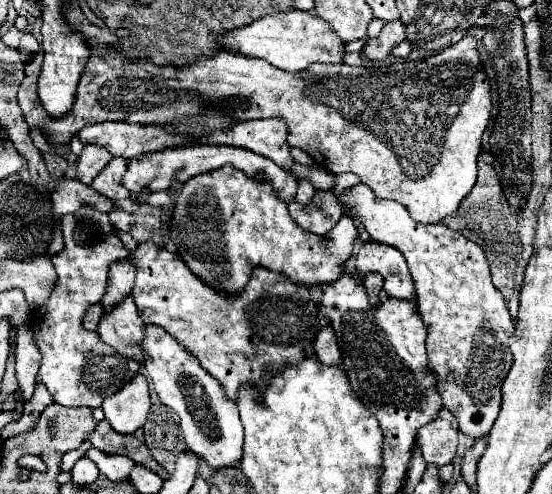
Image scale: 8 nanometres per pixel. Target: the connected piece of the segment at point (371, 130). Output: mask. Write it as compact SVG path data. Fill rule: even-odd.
M463 36L457 44L451 44L447 46L443 52L435 54L435 56L429 56L425 60L417 60L417 62L397 62L397 64L391 64L387 68L353 68L353 66L347 66L347 64L313 64L309 70L305 72L285 72L285 70L279 70L271 64L267 64L265 60L259 60L259 58L249 58L249 56L239 56L239 54L233 54L233 52L217 52L213 58L203 58L199 60L197 64L191 64L191 66L183 66L183 68L173 68L173 66L155 66L147 60L137 60L137 62L129 62L121 58L119 52L115 50L109 50L109 52L99 52L99 54L93 54L89 58L89 64L79 80L79 90L77 90L77 98L75 98L75 106L73 110L63 116L61 120L53 120L47 116L47 112L43 110L41 102L39 102L39 96L37 96L37 76L39 76L39 70L41 70L41 60L43 60L43 54L35 54L27 64L25 64L25 78L19 86L19 106L23 110L23 118L27 120L29 126L37 126L37 128L43 128L45 134L51 138L51 142L55 144L69 144L69 140L85 126L89 124L97 124L97 122L107 122L107 120L117 120L117 122L135 122L135 124L155 124L155 126L161 126L161 124L171 124L175 120L181 120L185 116L193 116L197 114L203 106L213 106L213 108L221 108L221 110L227 110L231 116L235 116L239 122L241 120L257 120L257 118L267 118L267 116L275 116L275 118L283 118L287 122L287 128L289 128L289 144L295 146L295 148L301 148L305 150L321 168L333 172L333 174L341 174L341 172L353 172L361 178L361 182L365 186L369 186L373 190L373 194L377 198L391 198L395 202L399 202L401 206L407 208L407 212L411 214L413 220L421 222L421 224L437 224L441 222L445 216L453 214L457 210L457 206L461 204L461 200L471 192L475 180L477 180L477 156L481 154L481 134L485 132L485 128L489 126L489 118L491 118L491 84L489 84L489 76L485 74L483 70L483 64L481 64L481 58L479 58L479 50L477 50L477 40L473 36Z

